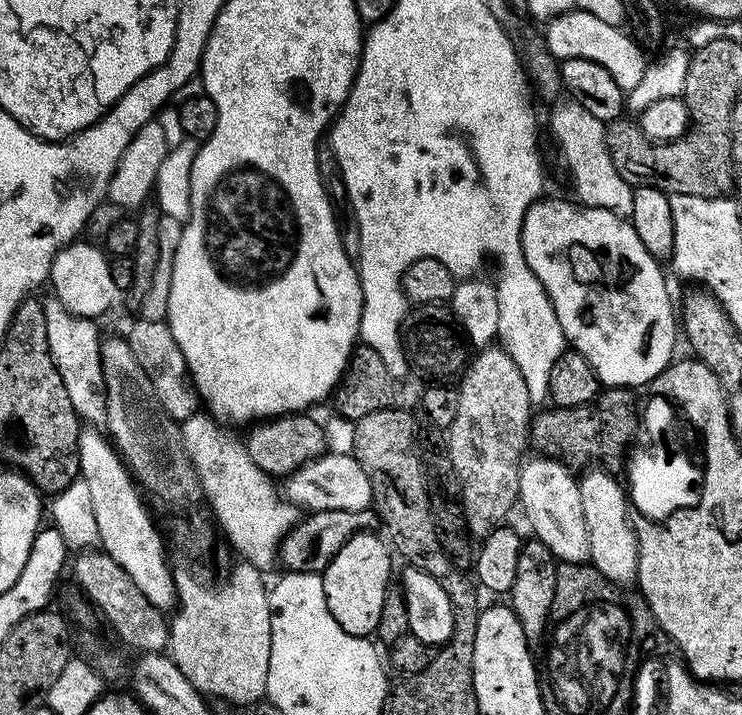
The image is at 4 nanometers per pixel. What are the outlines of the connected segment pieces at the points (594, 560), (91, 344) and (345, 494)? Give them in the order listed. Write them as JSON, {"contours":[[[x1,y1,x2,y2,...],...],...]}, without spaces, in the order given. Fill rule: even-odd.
{"contours":[[[588,470,579,477,582,494,582,514,590,538,590,564,608,580,620,586,631,585,636,579,638,550,636,549,636,529,633,521,628,521,630,504,625,489,615,480,615,475,604,470]],[[55,298,44,300,46,314,46,342,50,342,50,354,58,374,62,374,62,386,70,394,70,402,81,421,92,426,105,423,106,396,104,395,104,371,100,361,102,333,96,329,97,321,87,316,76,316,62,302]],[[331,453,304,464,283,481,283,495,297,506,313,512,362,510,373,507,373,483,369,472,351,455],[305,504,305,505,304,505]]]}

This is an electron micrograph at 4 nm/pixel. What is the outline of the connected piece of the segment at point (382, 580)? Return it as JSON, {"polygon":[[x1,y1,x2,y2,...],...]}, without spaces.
{"polygon":[[372,530,354,534,354,538,350,538,350,542,346,542,338,554,334,554,322,573,330,614,351,636,371,637,382,618,382,610,389,603,388,579,392,576,393,553,376,534]]}

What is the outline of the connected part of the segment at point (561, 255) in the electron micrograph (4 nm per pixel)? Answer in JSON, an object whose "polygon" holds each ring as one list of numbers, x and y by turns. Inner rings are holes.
{"polygon":[[541,198,528,207,528,213,522,222,520,237,528,269,536,275,538,282,542,282,544,293,549,296,549,300,553,304,554,314,558,316,558,322,561,323,565,341,575,351,583,354,590,362,590,366,594,366,601,385,629,390,636,390,639,384,651,385,652,380,658,378,658,374,662,374,669,364,673,363,672,347,676,344,676,336,678,340,678,316,677,313,676,316,672,313,672,304,668,301,668,288,664,285,664,272,660,269,661,261,647,252,642,244,642,239,638,238,638,234,635,233,634,226,625,217,616,216,610,210,577,206,571,199,569,199,570,201,548,199]]}

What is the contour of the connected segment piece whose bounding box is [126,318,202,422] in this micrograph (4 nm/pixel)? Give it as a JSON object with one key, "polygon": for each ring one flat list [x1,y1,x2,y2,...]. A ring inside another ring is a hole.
{"polygon":[[136,318,126,331,126,339,130,350,134,350,134,358,138,358,138,366,146,370,146,378,150,378,150,386,154,386,154,394,162,406,162,410,177,422,190,418,201,411,202,401,192,385,192,375,188,373,186,358,182,358,182,350,178,350,178,342,174,342,174,334,170,334,167,322,146,322]]}

